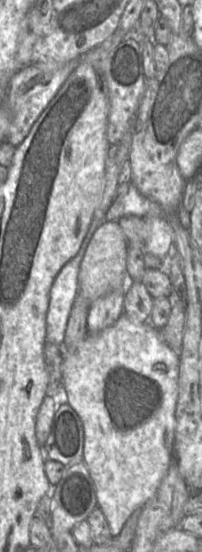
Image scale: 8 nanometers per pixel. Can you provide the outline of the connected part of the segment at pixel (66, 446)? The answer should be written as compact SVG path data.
M68 403L57 405L49 436L41 449L46 460L55 460L65 466L83 462L83 424Z

